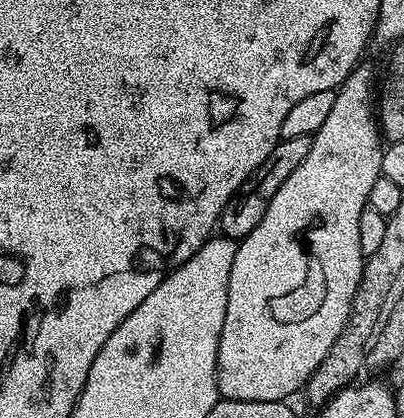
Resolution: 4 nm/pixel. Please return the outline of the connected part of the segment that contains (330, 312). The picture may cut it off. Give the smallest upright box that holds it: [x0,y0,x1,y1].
[218,70,384,402]

